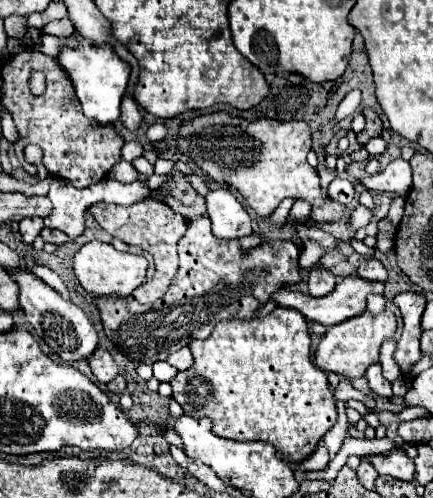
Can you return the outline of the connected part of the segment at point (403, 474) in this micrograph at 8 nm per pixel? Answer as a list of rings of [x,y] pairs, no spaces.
[[[402,448],[390,450],[390,454],[380,456],[366,456],[366,460],[376,468],[378,474],[388,474],[398,480],[414,480],[414,460]]]

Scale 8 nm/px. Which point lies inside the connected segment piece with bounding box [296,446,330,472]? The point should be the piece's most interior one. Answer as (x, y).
(319, 460)

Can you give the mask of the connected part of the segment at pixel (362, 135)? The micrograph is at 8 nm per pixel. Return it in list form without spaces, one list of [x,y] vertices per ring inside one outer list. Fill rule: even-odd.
[[[364,110],[362,114],[366,116],[366,128],[356,134],[356,140],[360,146],[364,146],[370,138],[376,138],[382,134],[382,120],[378,118],[378,114],[374,110]]]

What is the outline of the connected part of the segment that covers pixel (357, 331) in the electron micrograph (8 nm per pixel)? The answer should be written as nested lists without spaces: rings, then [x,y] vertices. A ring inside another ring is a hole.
[[[384,310],[376,316],[370,312],[364,312],[342,324],[330,326],[326,334],[320,338],[314,362],[324,372],[334,372],[346,378],[360,378],[366,374],[366,368],[370,364],[378,362],[378,350],[382,342],[388,338],[394,338],[394,334],[396,334],[396,316],[390,310]]]

